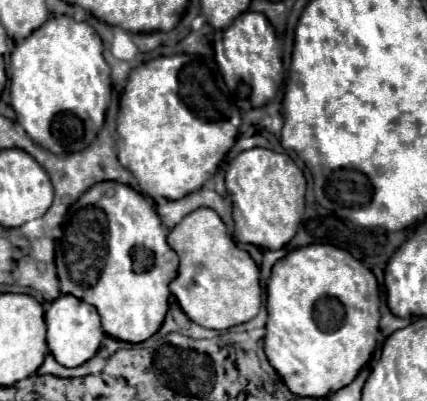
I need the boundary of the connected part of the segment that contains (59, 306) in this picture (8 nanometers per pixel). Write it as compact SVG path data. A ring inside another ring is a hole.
M70 294L60 296L46 308L46 326L48 326L46 344L48 344L50 354L56 358L58 364L68 366L68 368L88 362L98 352L100 342L106 336L100 326L100 316L96 308Z

